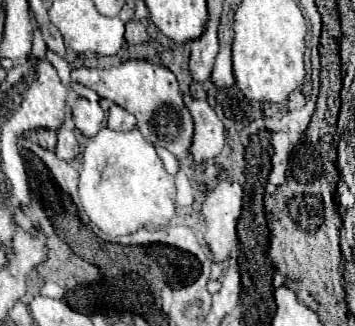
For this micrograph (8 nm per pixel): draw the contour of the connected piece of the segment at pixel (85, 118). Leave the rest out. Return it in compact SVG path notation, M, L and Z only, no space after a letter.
M79 97L73 105L73 121L75 127L85 135L85 137L93 137L95 133L99 133L99 129L103 127L105 121L105 113L99 107L99 103L91 103L83 97Z

